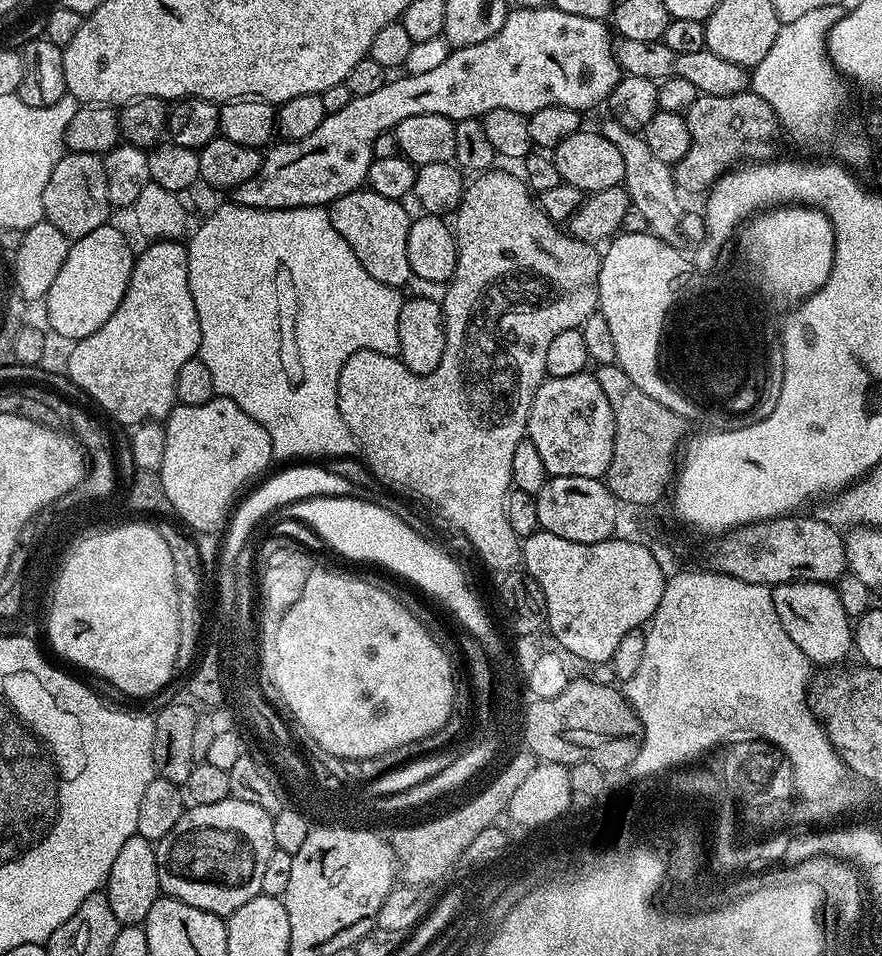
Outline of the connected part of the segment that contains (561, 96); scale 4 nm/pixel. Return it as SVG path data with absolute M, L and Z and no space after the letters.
M516 6L509 11L502 30L498 30L498 34L494 34L492 38L486 38L486 42L476 42L465 48L449 51L446 62L441 62L435 70L429 70L427 74L414 74L413 76L400 74L397 75L400 76L397 80L396 77L389 78L374 94L354 96L350 102L346 102L346 106L342 106L342 110L327 113L322 126L318 126L318 130L314 130L314 134L306 134L306 138L301 140L284 140L280 142L280 145L277 143L271 149L273 152L264 156L264 161L258 170L258 174L254 174L254 178L242 182L242 186L235 189L234 196L239 203L246 205L248 208L311 208L313 206L328 206L331 205L332 201L365 187L368 171L374 159L372 154L374 138L378 138L378 134L383 132L395 130L405 118L414 118L414 114L442 114L454 121L475 120L483 118L490 110L518 110L524 116L529 117L532 113L542 110L542 106L570 106L571 108L587 110L587 108L594 107L595 104L603 105L607 101L610 90L614 90L614 86L620 81L621 75L614 51L614 36L605 21L595 20L594 18L578 18L578 14L562 14L562 10L551 6L542 10L526 10Z

